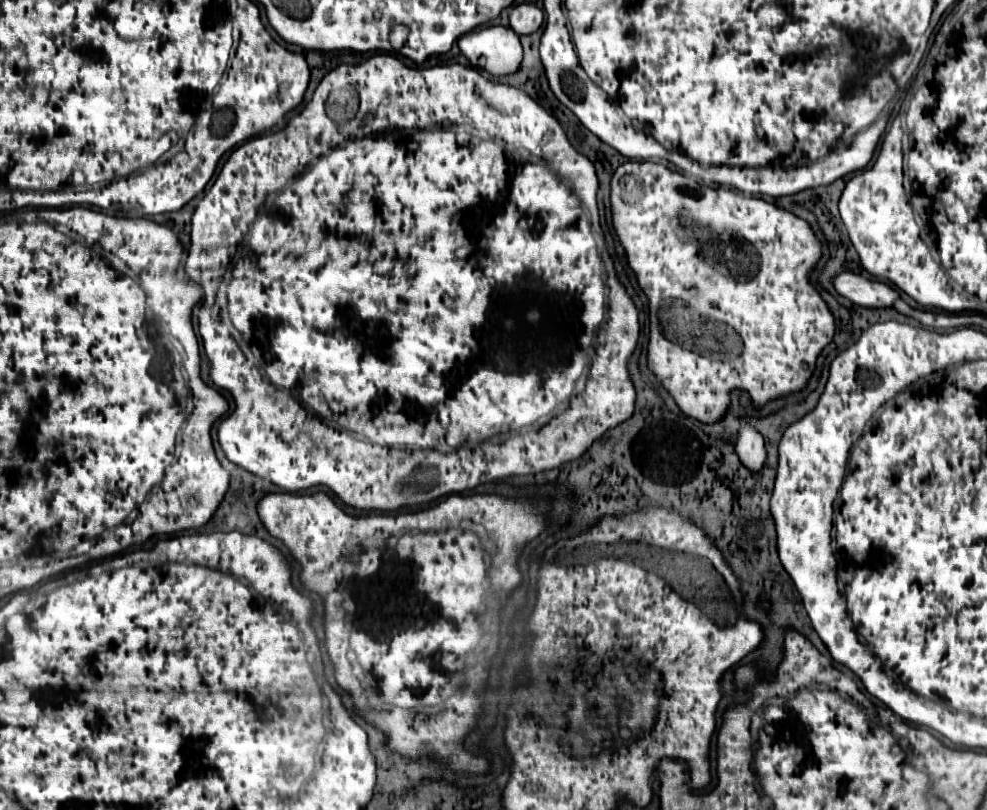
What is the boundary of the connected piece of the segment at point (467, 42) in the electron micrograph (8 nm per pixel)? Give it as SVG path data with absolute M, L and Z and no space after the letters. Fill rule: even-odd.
M487 26L487 28L479 28L475 32L469 32L463 38L459 38L459 48L465 54L465 58L471 60L471 64L475 68L483 68L485 72L489 72L493 76L511 74L521 64L519 36L513 34L513 30L509 30L505 26Z

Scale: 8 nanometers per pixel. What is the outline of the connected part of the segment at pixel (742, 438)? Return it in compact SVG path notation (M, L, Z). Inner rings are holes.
M745 424L737 432L737 442L735 442L735 452L739 454L741 462L749 470L761 470L765 462L765 446L763 446L763 436L751 426Z

